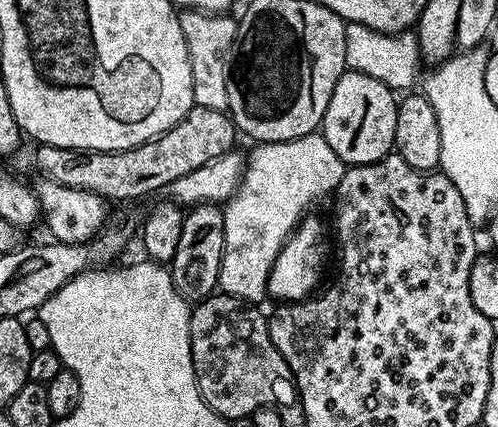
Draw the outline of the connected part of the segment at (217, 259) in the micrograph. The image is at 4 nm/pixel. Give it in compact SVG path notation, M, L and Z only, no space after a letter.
M195 205L186 212L179 247L171 262L173 286L185 296L186 302L196 303L213 296L218 288L219 267L223 263L223 215L221 205Z

